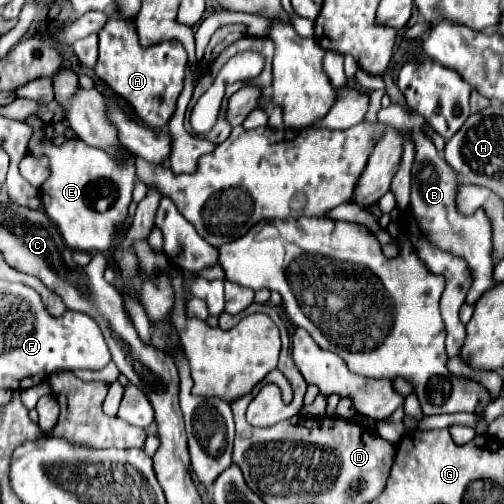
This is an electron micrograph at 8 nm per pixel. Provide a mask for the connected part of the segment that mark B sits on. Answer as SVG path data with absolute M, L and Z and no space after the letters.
M391 103L387 109L379 111L379 121L385 123L387 127L399 131L403 137L407 137L409 141L415 143L415 161L413 161L413 169L411 169L411 209L419 221L419 227L423 233L429 235L431 241L435 241L435 245L439 245L441 249L447 249L455 255L461 255L469 267L475 273L475 281L471 285L471 291L467 293L465 302L474 305L476 301L493 285L493 259L491 259L491 223L487 219L487 215L479 209L477 213L465 217L457 211L455 205L455 195L457 195L457 173L447 165L447 161L437 153L431 137L427 135L425 127L429 127L429 123L425 121L425 117L417 115L417 111L399 105L399 103Z

